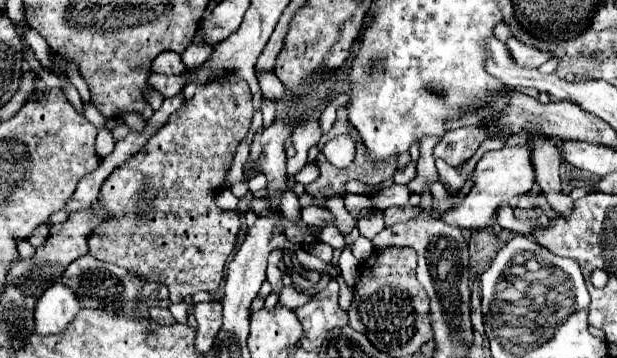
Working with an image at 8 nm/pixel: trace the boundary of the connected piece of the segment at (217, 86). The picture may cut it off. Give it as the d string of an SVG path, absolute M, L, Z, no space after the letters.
M239 78L207 84L191 82L185 86L183 96L185 102L175 114L171 114L169 124L165 124L139 154L129 158L105 180L99 196L99 208L109 216L87 236L91 256L117 264L145 282L153 280L165 284L169 288L171 302L183 302L201 290L215 292L223 280L225 262L235 248L241 220L235 210L219 208L215 196L227 188L225 176L231 168L237 146L245 140L251 128L255 112L249 84Z

